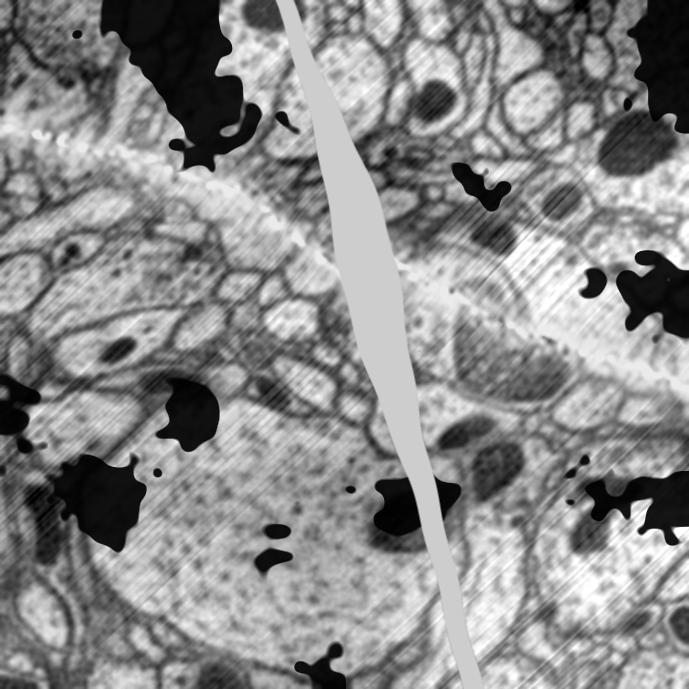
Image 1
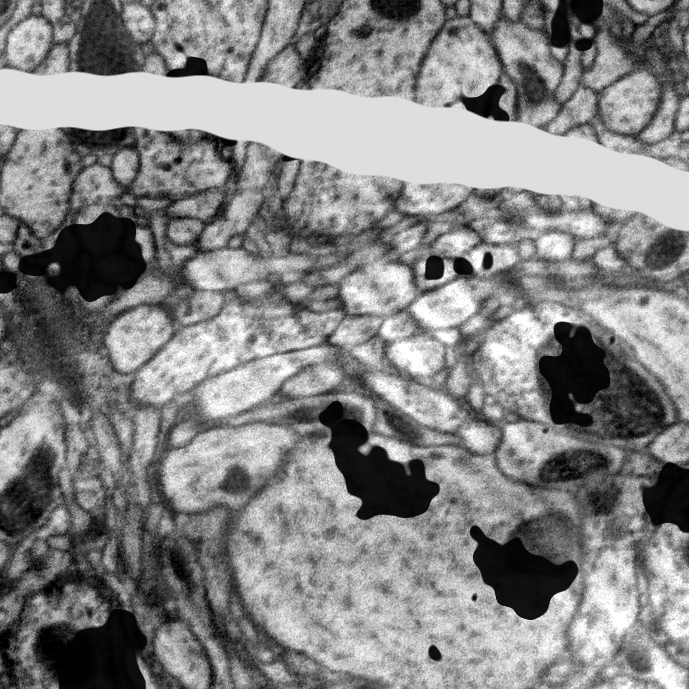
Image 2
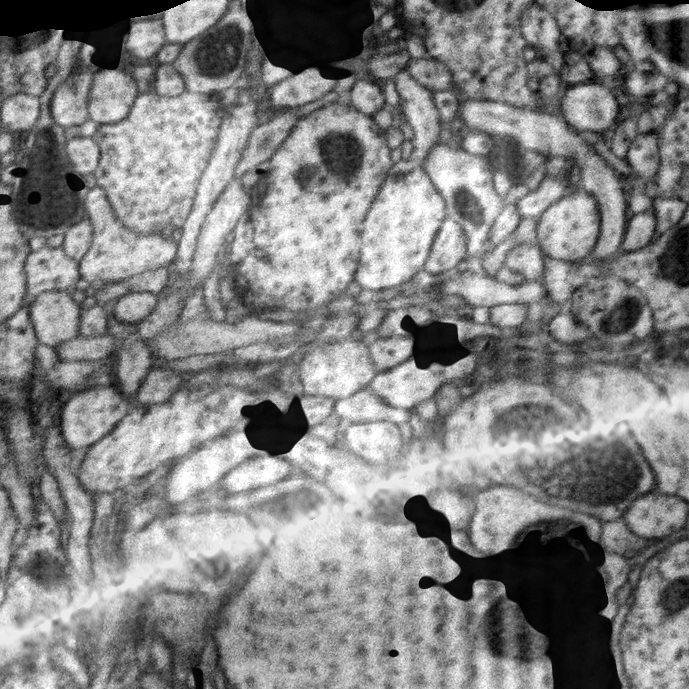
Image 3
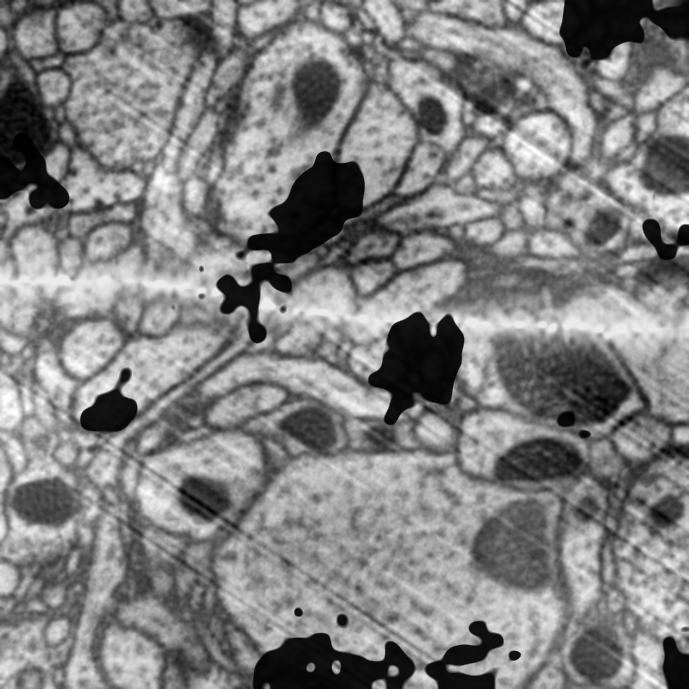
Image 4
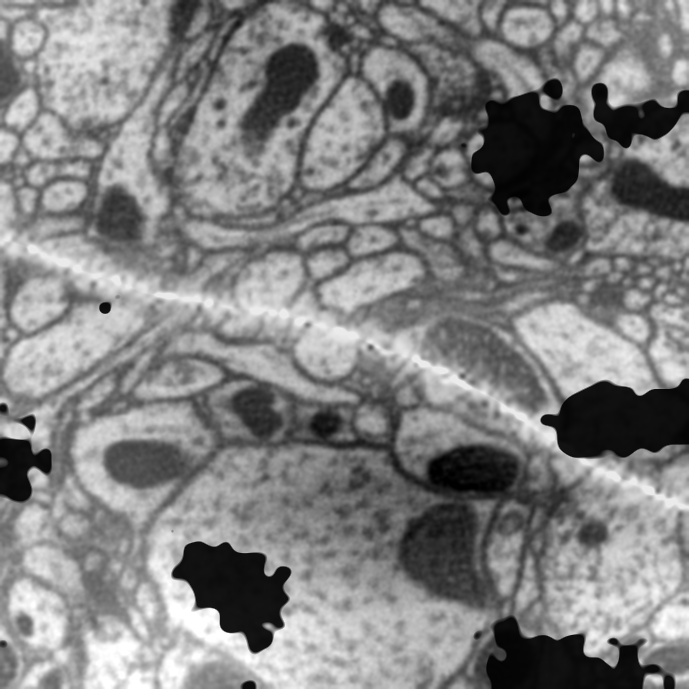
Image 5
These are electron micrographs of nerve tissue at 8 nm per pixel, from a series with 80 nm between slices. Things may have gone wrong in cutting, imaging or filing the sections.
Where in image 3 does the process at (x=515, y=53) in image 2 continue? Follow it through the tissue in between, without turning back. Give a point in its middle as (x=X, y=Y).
(x=466, y=180)

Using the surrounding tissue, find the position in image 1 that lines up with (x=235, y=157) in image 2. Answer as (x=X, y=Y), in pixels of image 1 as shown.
(x=103, y=95)

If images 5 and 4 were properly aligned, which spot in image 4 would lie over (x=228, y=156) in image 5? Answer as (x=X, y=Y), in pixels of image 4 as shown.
(x=267, y=184)

